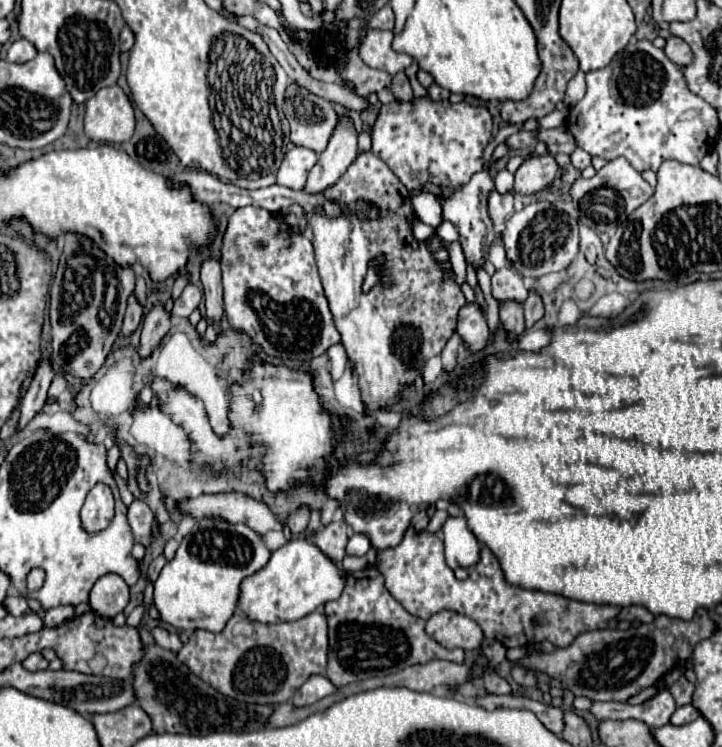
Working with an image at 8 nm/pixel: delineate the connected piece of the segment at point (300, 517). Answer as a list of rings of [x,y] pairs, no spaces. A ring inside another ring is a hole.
[[[301,505],[297,511],[293,511],[291,517],[289,517],[289,529],[291,529],[293,533],[305,531],[307,521],[309,521],[309,513],[311,513],[311,509],[309,509],[307,505]]]

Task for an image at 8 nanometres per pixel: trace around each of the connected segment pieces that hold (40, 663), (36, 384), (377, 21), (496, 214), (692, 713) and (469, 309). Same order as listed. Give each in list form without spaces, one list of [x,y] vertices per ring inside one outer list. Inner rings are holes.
[[[35,653],[35,655],[29,655],[25,661],[23,661],[23,667],[29,669],[29,671],[43,671],[49,667],[49,661],[41,655],[41,653]]]
[[[39,361],[39,367],[37,367],[37,373],[23,397],[23,403],[21,403],[21,415],[19,415],[19,421],[17,421],[17,431],[15,433],[21,433],[27,429],[27,425],[33,421],[33,417],[37,413],[41,413],[43,405],[45,405],[45,397],[47,397],[47,389],[51,385],[51,379],[53,379],[53,369],[45,363],[45,361]]]
[[[385,5],[383,9],[379,9],[367,23],[371,29],[393,29],[395,25],[395,13],[391,9],[391,5]]]
[[[497,189],[489,195],[489,217],[493,225],[499,229],[513,215],[513,193],[501,195]]]
[[[685,705],[685,707],[679,707],[673,717],[671,717],[671,723],[673,725],[687,725],[691,721],[695,721],[699,717],[699,711],[695,711],[693,705]]]
[[[465,305],[463,307],[463,311],[459,313],[457,333],[459,333],[461,341],[465,343],[465,347],[473,353],[483,351],[487,347],[489,329],[487,329],[487,321],[485,321],[485,315],[479,309],[479,305]]]

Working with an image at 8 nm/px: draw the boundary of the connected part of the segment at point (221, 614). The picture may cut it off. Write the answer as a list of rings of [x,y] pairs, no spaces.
[[[203,517],[195,523],[191,533],[187,537],[183,537],[183,541],[175,553],[175,559],[163,567],[159,579],[153,583],[155,607],[159,609],[161,619],[179,631],[205,629],[211,633],[219,633],[219,631],[223,631],[225,623],[231,619],[231,615],[237,609],[241,581],[249,575],[255,575],[259,569],[263,569],[269,559],[271,559],[271,551],[265,545],[263,537],[259,533],[255,533],[253,529],[249,529],[247,525],[229,523],[219,517]]]

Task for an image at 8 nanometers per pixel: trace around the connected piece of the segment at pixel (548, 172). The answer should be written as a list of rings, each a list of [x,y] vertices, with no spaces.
[[[553,155],[529,157],[515,173],[515,193],[533,195],[547,187],[559,173],[559,165]]]

